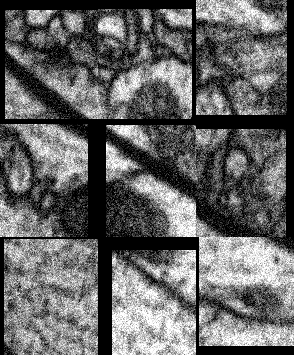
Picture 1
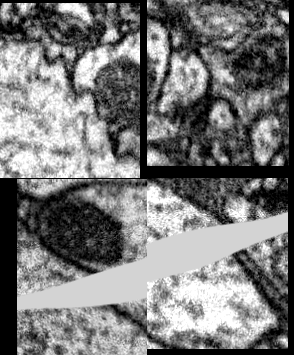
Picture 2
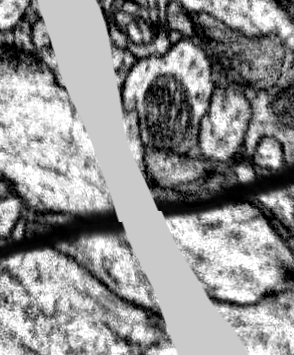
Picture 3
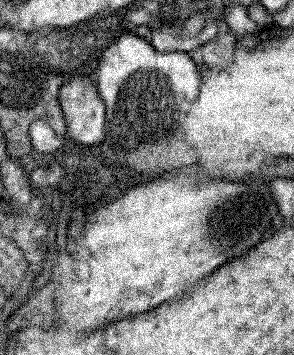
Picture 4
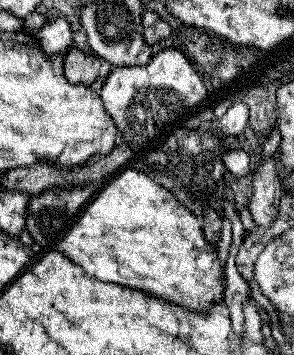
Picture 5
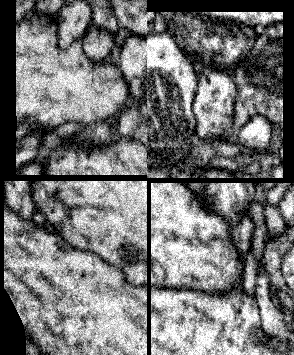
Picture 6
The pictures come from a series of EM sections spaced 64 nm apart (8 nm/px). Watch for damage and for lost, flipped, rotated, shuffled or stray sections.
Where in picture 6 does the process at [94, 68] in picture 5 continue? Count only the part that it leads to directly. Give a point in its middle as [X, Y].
[97, 45]

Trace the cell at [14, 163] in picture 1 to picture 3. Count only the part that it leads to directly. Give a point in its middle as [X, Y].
[2, 217]

